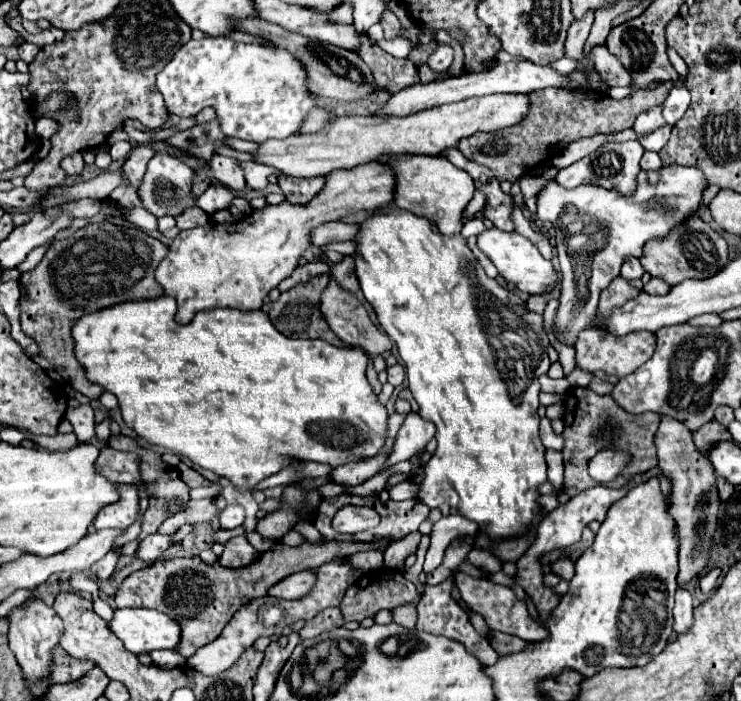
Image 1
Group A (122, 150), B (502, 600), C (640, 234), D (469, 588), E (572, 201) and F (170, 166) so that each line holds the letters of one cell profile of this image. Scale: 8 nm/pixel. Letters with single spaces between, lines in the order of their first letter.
A
B D
C E
F

